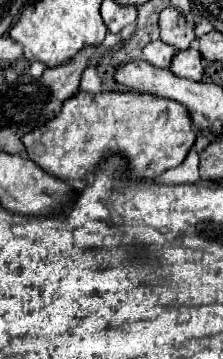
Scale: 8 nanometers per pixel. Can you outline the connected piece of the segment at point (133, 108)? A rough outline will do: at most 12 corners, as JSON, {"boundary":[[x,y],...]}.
{"boundary":[[78,92],[24,135],[44,172],[86,180],[120,152],[138,178],[196,142],[186,106]]}

